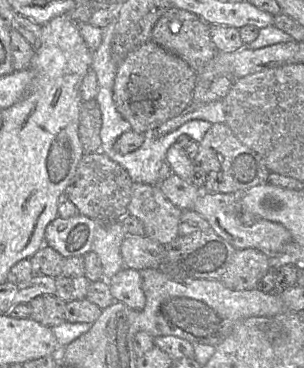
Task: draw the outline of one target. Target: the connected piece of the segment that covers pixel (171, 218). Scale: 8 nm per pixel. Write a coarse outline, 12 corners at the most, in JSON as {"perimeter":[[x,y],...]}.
{"perimeter":[[133,183],[127,215],[168,244],[182,214],[159,185]]}

